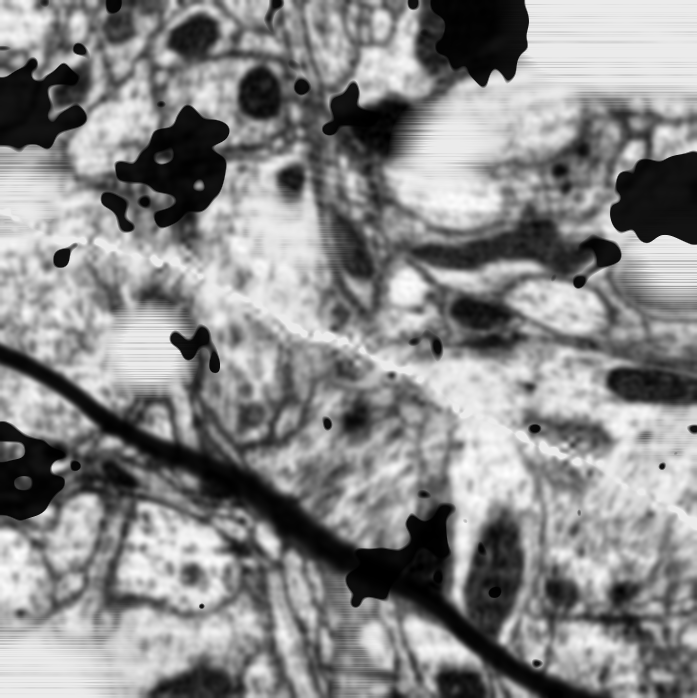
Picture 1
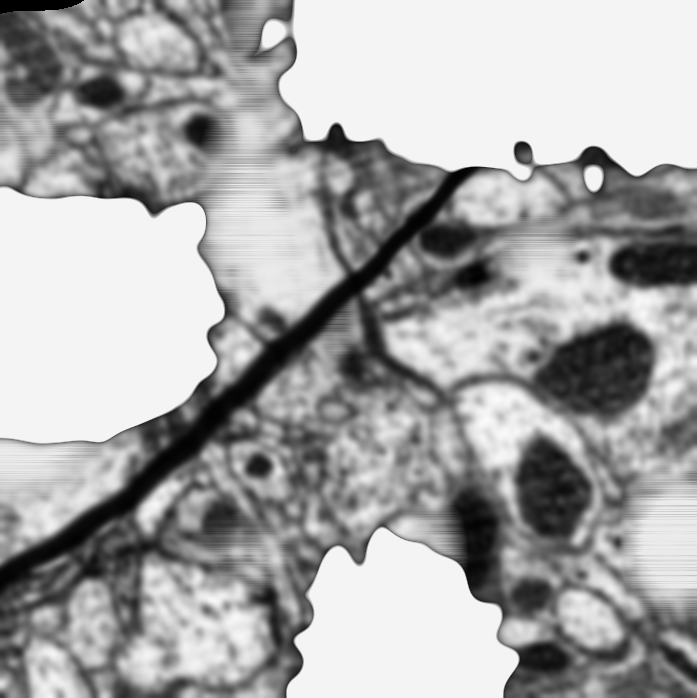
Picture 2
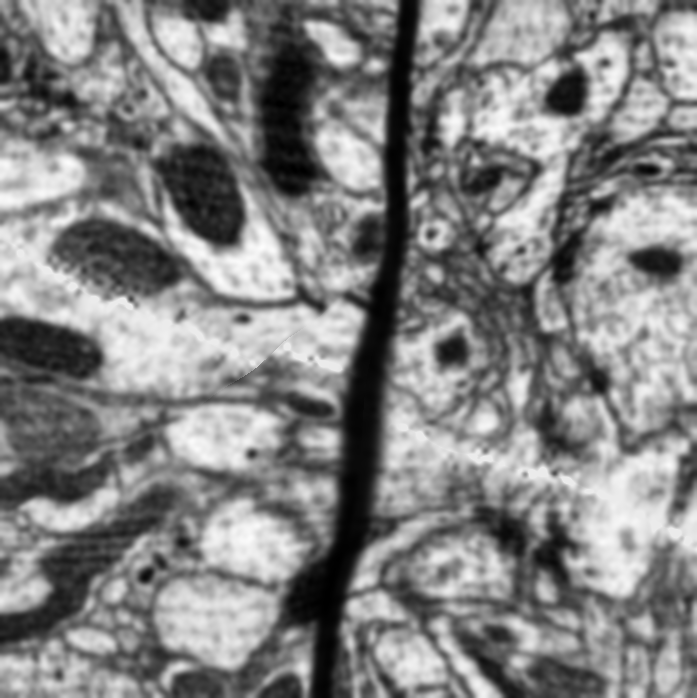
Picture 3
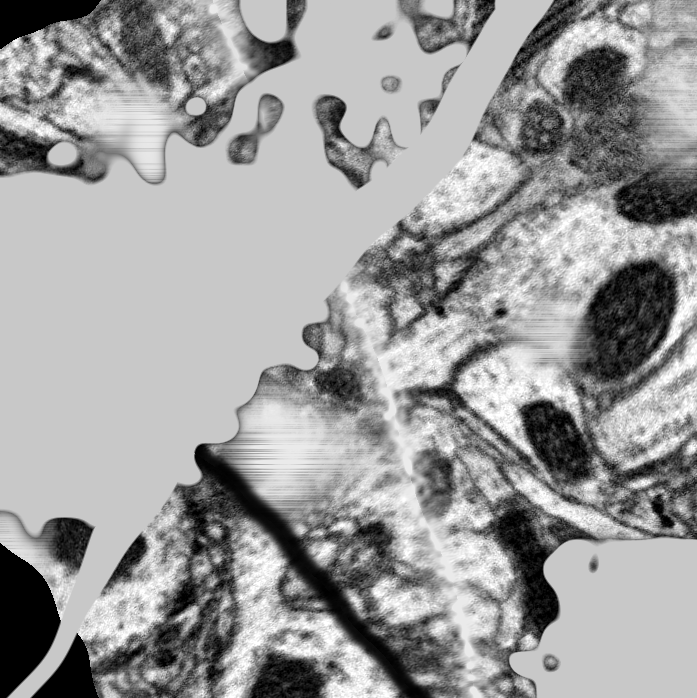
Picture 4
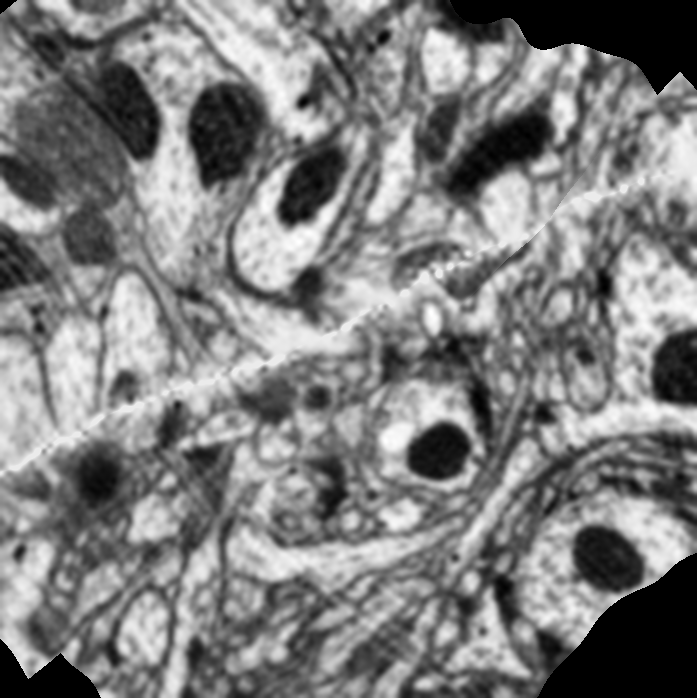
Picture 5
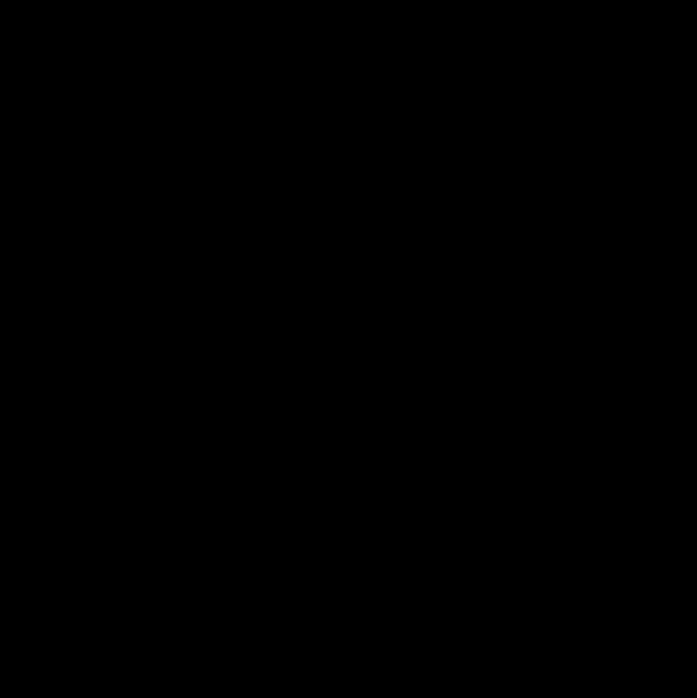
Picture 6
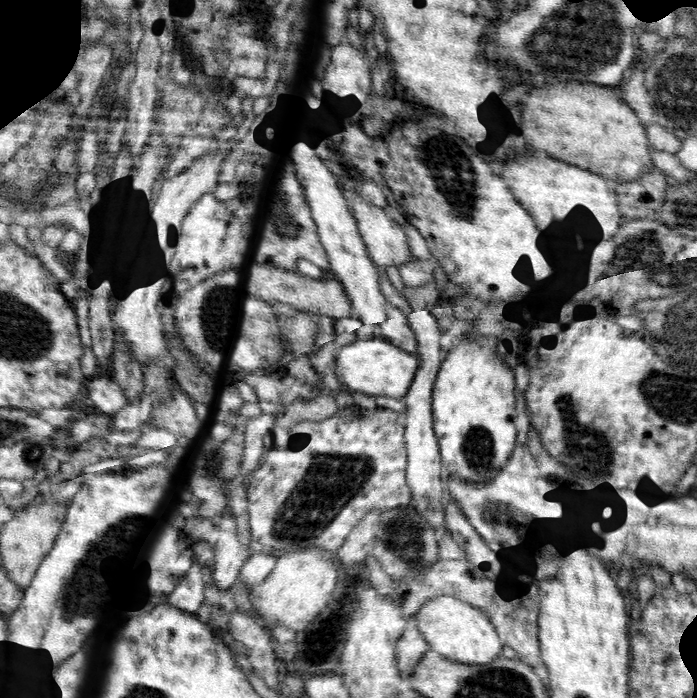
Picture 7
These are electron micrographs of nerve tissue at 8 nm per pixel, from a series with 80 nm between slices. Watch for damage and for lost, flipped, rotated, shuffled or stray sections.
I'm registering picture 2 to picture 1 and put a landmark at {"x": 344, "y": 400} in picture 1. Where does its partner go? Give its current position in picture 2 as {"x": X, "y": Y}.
{"x": 340, "y": 354}

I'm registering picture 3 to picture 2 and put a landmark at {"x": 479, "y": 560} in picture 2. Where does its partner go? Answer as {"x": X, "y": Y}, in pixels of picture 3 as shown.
{"x": 271, "y": 126}

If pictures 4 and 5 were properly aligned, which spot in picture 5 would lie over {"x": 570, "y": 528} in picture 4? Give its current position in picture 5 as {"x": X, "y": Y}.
{"x": 425, "y": 131}

